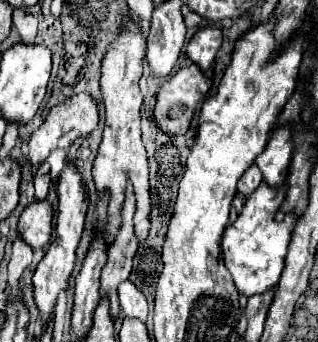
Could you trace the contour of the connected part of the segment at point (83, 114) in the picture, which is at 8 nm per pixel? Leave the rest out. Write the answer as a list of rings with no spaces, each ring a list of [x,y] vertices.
[[[81,92],[81,94],[75,94],[71,98],[67,98],[65,102],[53,106],[45,118],[45,122],[33,132],[31,140],[29,140],[29,162],[31,164],[37,164],[41,160],[45,160],[49,156],[51,150],[59,148],[61,142],[63,142],[63,136],[65,136],[65,148],[69,148],[73,144],[73,140],[77,140],[79,136],[85,136],[89,132],[93,132],[93,128],[97,126],[99,122],[99,108],[97,108],[97,100],[87,94],[87,92]]]

